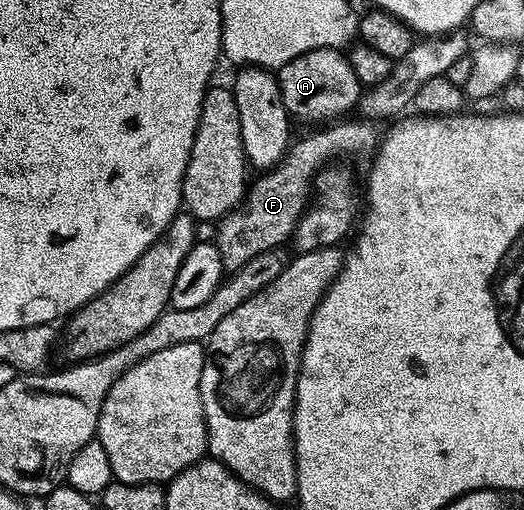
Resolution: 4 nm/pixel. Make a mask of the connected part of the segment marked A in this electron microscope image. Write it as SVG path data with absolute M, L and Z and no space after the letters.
M336 47L311 49L283 65L276 72L277 84L283 93L283 105L294 120L302 119L309 125L325 125L340 120L358 106L363 94L361 82L351 69L348 54Z

